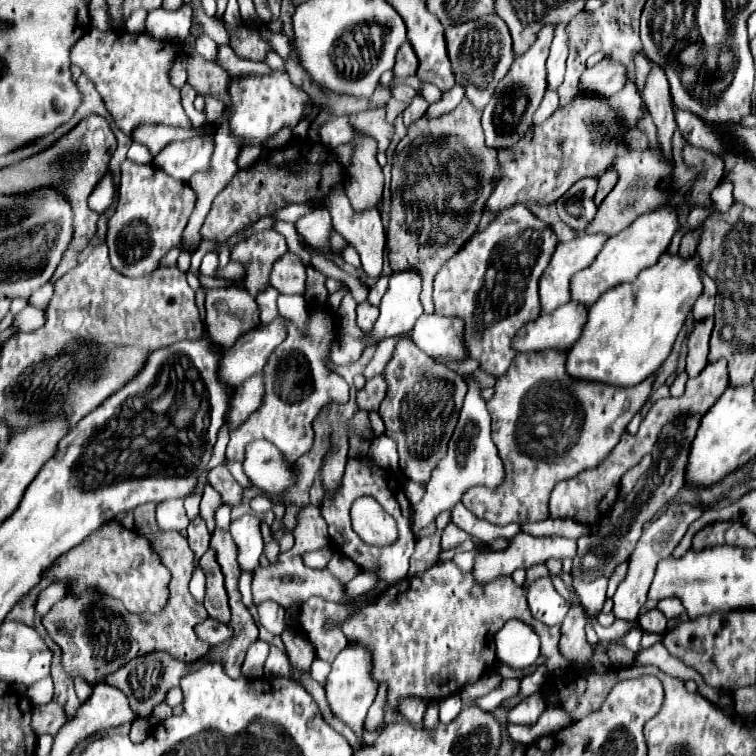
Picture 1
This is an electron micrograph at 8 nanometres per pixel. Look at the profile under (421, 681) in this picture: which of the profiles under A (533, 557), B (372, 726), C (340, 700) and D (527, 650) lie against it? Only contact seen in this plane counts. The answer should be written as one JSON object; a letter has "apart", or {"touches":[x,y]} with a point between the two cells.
{"A":{"touches":[490,580]},"B":{"touches":[386,691]},"C":{"touches":[370,661]},"D":{"touches":[523,622]}}

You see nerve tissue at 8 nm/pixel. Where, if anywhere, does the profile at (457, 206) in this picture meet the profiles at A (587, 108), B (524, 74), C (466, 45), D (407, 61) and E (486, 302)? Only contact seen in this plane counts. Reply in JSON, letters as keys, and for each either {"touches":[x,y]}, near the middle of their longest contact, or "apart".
{"A":{"touches":[496,180]},"B":{"touches":[484,134]},"C":{"touches":[472,104]},"D":"apart","E":{"touches":[441,268]}}

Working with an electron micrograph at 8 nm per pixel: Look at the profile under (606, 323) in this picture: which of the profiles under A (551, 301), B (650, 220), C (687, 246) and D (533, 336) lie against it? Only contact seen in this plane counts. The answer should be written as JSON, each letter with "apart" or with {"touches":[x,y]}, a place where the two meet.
{"A":"apart","B":{"touches":[627,281]},"C":{"touches":[685,258]},"D":{"touches":[580,331]}}

